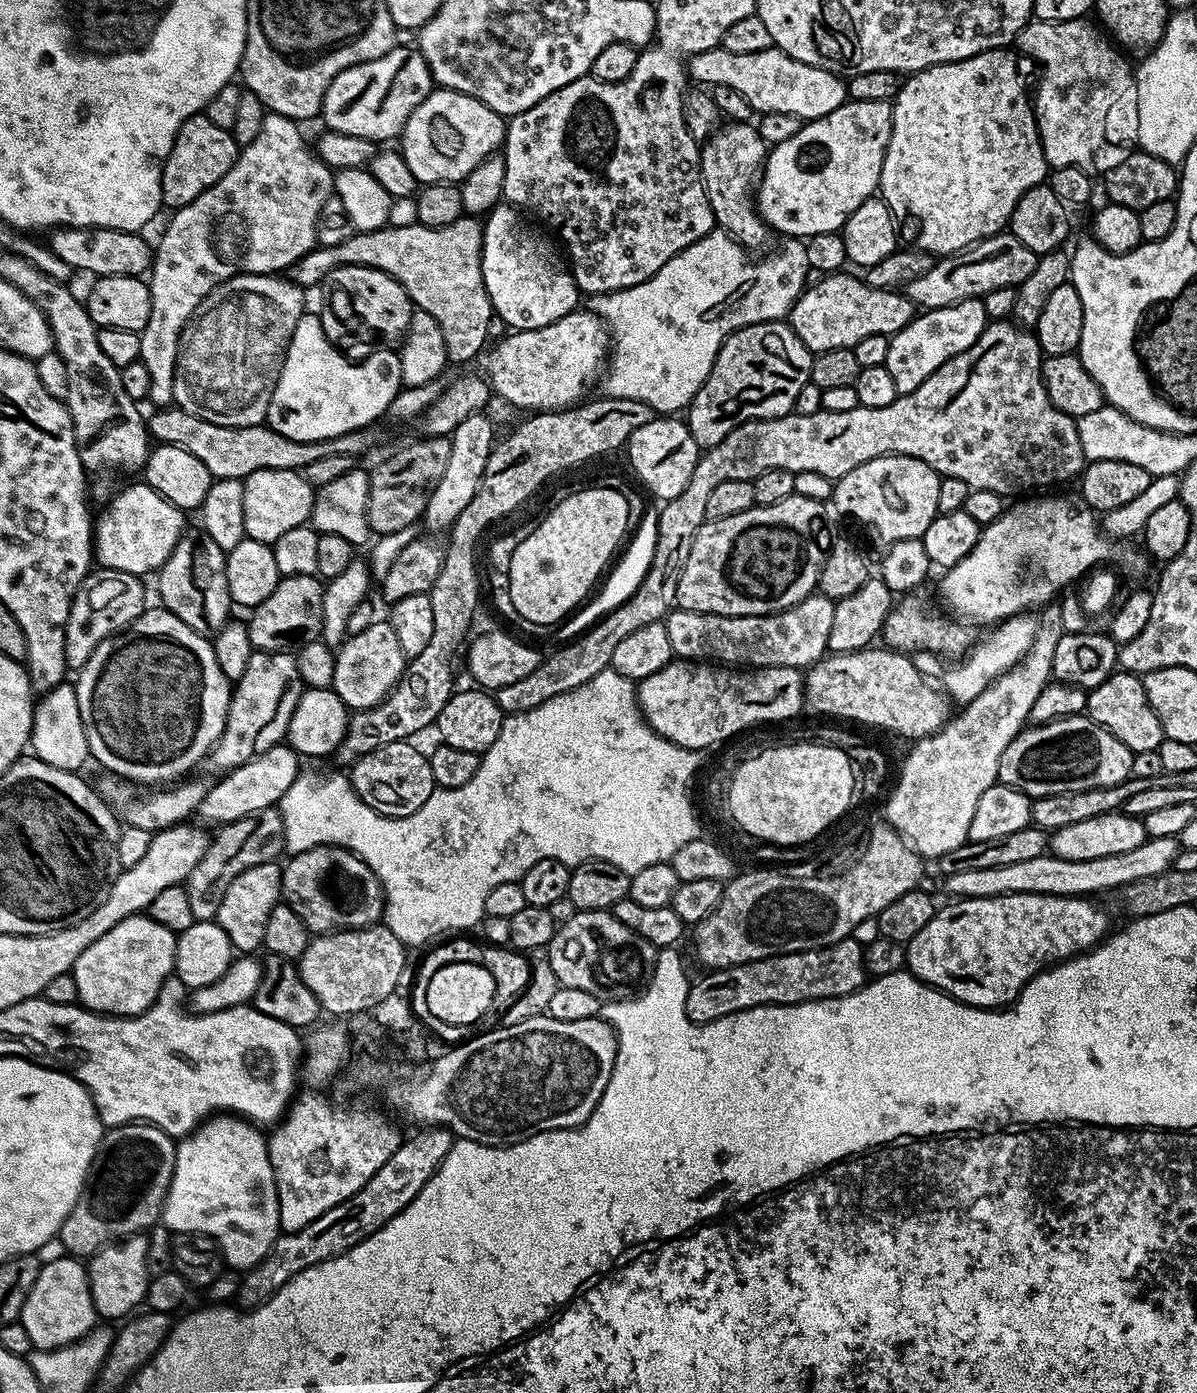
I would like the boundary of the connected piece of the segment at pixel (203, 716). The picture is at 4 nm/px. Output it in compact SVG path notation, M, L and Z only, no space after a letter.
M155 607L145 610L123 632L103 640L79 669L80 677L74 680L74 687L91 759L125 781L164 786L187 777L187 772L199 760L201 763L219 742L226 726L233 685L222 674L222 666L218 666L212 640L199 636L167 608Z

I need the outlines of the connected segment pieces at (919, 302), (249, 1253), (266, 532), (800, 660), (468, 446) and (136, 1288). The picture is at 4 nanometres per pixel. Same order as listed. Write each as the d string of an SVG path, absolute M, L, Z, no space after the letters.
M997 234L979 240L971 248L957 252L955 256L939 257L922 278L914 278L906 289L917 309L941 308L963 300L975 300L990 294L990 290L1016 288L1033 273L1038 253L1030 250L1017 236Z
M217 1114L205 1120L199 1128L177 1143L174 1174L164 1199L163 1227L173 1234L206 1234L215 1240L220 1247L223 1263L232 1270L247 1270L262 1262L282 1231L278 1214L278 1190L268 1157L268 1142L265 1133L260 1132L263 1131L251 1120L235 1114Z
M254 470L244 479L242 514L246 517L244 535L263 544L275 544L282 534L294 526L308 524L312 514L315 491L297 470Z
M813 594L802 602L768 616L719 616L677 607L664 620L673 657L689 662L715 662L720 666L799 668L807 670L828 652L830 625L836 605Z
M484 412L470 414L452 431L450 437L450 459L446 462L446 471L442 474L442 482L434 486L434 494L430 494L430 502L426 502L426 510L422 517L432 532L447 533L452 523L470 506L474 494L478 494L482 478L486 474L486 462L494 447L494 421Z
M147 1235L126 1236L100 1248L87 1261L88 1285L97 1317L119 1321L131 1317L145 1303L150 1279L146 1270L147 1245Z

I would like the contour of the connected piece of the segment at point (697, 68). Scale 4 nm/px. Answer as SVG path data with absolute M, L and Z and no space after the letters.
M722 46L702 50L687 61L686 72L697 85L717 84L738 90L750 102L753 113L794 114L802 122L828 116L848 100L848 85L835 72L798 62L775 46L758 54L730 54Z

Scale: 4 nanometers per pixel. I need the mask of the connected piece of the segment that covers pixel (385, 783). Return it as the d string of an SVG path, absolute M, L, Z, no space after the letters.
M406 740L390 742L370 754L366 754L351 765L350 779L352 789L356 791L358 798L362 798L362 802L366 802L366 806L370 806L378 814L390 816L394 820L409 816L414 814L414 810L418 810L422 806L422 802L426 802L426 798L430 798L432 792L436 791L437 786L434 782L434 774L430 774L428 756L425 753L420 753L414 745L415 743Z

